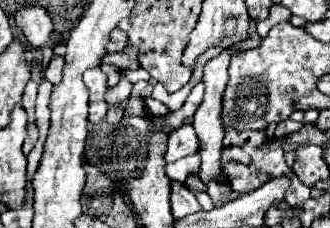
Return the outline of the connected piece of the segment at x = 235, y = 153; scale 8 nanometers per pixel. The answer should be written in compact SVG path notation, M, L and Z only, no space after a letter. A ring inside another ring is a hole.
M230 148L230 150L224 150L222 152L222 162L228 162L228 160L238 160L238 162L250 162L248 160L248 154L244 154L242 148Z

